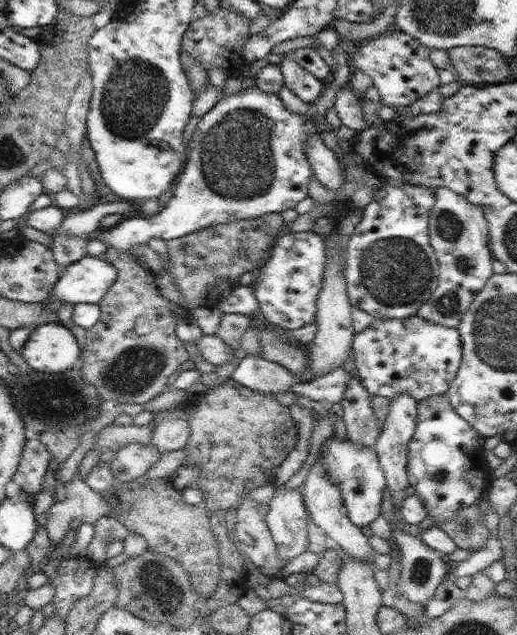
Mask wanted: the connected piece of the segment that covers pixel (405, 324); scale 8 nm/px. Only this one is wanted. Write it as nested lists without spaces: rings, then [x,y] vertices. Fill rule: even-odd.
[[[417,313],[405,319],[374,317],[367,329],[355,333],[352,368],[372,396],[383,396],[391,401],[405,392],[420,401],[428,396],[446,394],[459,370],[462,348],[457,328],[435,324]]]

